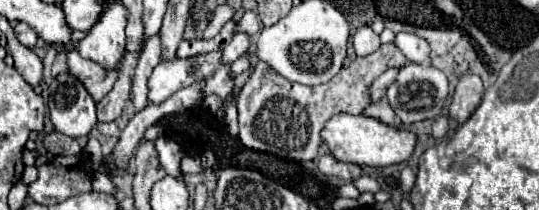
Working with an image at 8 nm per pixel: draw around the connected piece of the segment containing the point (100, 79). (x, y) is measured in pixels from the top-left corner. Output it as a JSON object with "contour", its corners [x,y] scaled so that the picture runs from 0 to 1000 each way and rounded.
{"contour":[[[137,233],[122,252],[122,300],[126,300],[126,348],[137,357],[145,386],[152,386],[152,405],[178,490],[193,471],[193,452],[212,414],[212,386],[219,367],[215,338],[200,338],[174,290],[152,281]]]}

